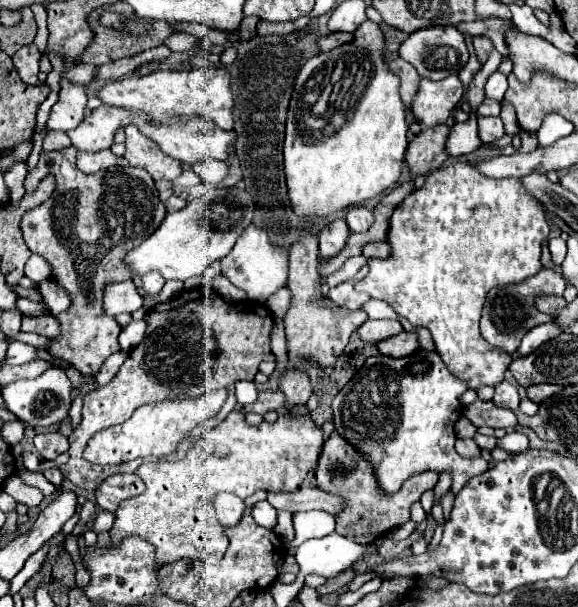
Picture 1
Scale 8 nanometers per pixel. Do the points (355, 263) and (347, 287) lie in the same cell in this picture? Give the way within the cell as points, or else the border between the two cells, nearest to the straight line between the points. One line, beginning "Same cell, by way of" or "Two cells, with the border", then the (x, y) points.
Two cells, with the border (331, 289), (336, 288), (342, 282), (346, 282), (346, 280), (350, 280), (362, 266), (367, 265)

